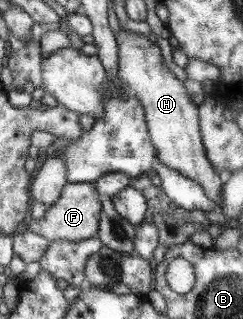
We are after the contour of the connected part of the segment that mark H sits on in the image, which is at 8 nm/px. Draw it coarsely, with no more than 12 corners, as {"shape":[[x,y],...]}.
{"shape":[[120,27],[119,80],[157,157],[220,206],[224,183],[183,82],[152,36]]}

